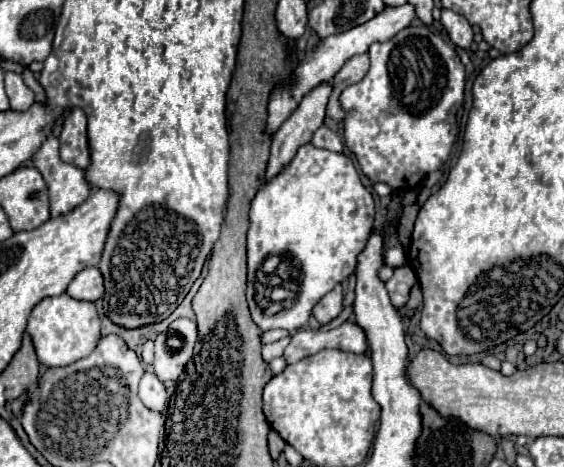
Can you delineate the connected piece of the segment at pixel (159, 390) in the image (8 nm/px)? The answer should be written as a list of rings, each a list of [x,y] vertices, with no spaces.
[[[145,373],[139,383],[139,399],[151,411],[163,411],[167,407],[165,385],[157,379],[155,373]]]

